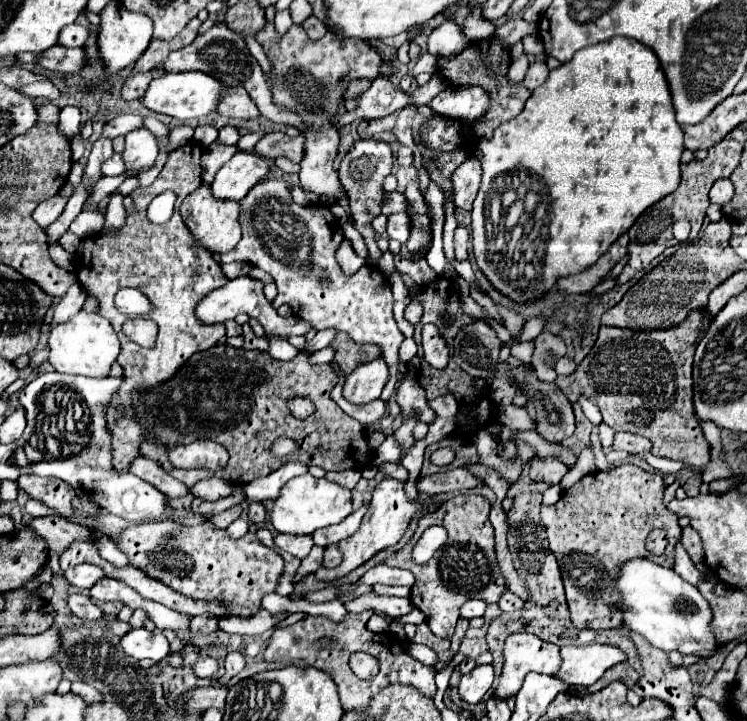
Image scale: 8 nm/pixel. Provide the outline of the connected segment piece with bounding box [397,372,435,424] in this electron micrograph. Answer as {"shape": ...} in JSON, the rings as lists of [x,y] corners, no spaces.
{"shape":[[[407,372],[405,378],[401,380],[399,390],[397,390],[397,402],[401,406],[403,418],[409,416],[411,410],[415,410],[415,412],[419,412],[421,422],[429,424],[431,420],[435,420],[435,412],[427,406],[425,390],[421,388],[421,384],[417,382],[417,376],[413,372]]]}

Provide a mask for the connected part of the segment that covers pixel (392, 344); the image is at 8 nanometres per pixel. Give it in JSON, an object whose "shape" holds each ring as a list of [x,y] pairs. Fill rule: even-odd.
{"shape":[[[265,178],[263,182],[253,186],[247,198],[241,200],[239,220],[243,226],[243,238],[231,252],[221,254],[221,264],[247,260],[253,266],[269,272],[275,278],[279,290],[277,298],[272,301],[273,307],[289,304],[293,312],[299,318],[311,322],[315,330],[345,330],[359,344],[379,344],[389,364],[389,382],[383,388],[381,398],[389,400],[399,380],[403,378],[398,361],[399,348],[405,336],[393,320],[393,296],[383,272],[377,267],[365,265],[357,274],[347,276],[335,260],[335,252],[339,248],[339,242],[343,240],[343,230],[337,224],[335,216],[327,206],[295,204],[283,180]],[[321,268],[329,270],[331,284],[327,288],[319,286]]]}

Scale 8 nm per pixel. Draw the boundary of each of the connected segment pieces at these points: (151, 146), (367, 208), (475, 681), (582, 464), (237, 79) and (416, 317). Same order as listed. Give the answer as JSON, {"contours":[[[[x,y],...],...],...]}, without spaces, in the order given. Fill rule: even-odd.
{"contours":[[[[135,128],[125,136],[123,158],[129,168],[151,168],[159,154],[159,140],[147,128]]],[[[357,140],[343,156],[339,166],[339,180],[349,196],[349,208],[351,208],[351,216],[355,216],[355,228],[367,240],[367,248],[373,260],[381,258],[383,252],[377,248],[377,240],[375,240],[377,232],[371,226],[371,222],[375,216],[381,214],[385,202],[383,180],[387,174],[391,174],[391,168],[393,168],[393,152],[391,146],[383,140]]],[[[481,664],[481,666],[475,666],[469,674],[465,674],[459,682],[459,692],[461,692],[461,698],[467,700],[469,704],[475,704],[475,702],[481,702],[485,698],[485,694],[489,692],[491,684],[493,684],[493,664]]],[[[585,446],[577,464],[567,472],[567,476],[561,480],[561,488],[569,490],[577,480],[581,480],[587,474],[593,474],[595,470],[595,454],[593,454],[593,446]]],[[[223,22],[221,24],[215,24],[211,30],[207,30],[205,34],[197,36],[193,44],[189,44],[187,48],[181,48],[181,50],[175,50],[169,54],[169,58],[159,64],[159,68],[167,68],[167,72],[187,72],[187,70],[201,70],[201,72],[207,72],[211,76],[215,76],[217,80],[221,80],[223,84],[227,86],[243,86],[249,96],[255,100],[255,104],[259,106],[259,112],[273,120],[273,122],[279,122],[279,124],[289,124],[289,126],[295,126],[297,130],[301,130],[303,122],[299,120],[297,114],[291,114],[291,112],[285,112],[283,108],[275,106],[273,100],[271,100],[271,90],[269,90],[269,84],[267,84],[267,78],[259,66],[259,62],[251,56],[251,52],[247,50],[245,46],[245,40],[241,36],[237,36],[233,30],[229,30]]],[[[413,286],[413,290],[411,290],[411,302],[409,302],[409,306],[405,308],[405,318],[407,318],[411,324],[417,324],[417,322],[421,320],[421,316],[423,316],[423,306],[415,300],[415,292],[419,292],[419,286]]]]}

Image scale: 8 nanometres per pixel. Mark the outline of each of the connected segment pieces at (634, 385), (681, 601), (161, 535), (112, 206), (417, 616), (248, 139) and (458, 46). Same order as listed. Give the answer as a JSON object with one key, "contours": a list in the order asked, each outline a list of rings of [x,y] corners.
{"contours":[[[[691,312],[679,328],[653,330],[653,332],[635,332],[627,328],[611,328],[601,326],[599,338],[591,352],[583,358],[577,370],[569,376],[559,376],[555,384],[563,390],[569,402],[577,402],[583,394],[593,404],[599,406],[603,414],[603,422],[609,424],[615,432],[631,432],[645,436],[653,442],[653,454],[679,460],[691,466],[705,466],[709,462],[709,442],[705,440],[699,418],[693,410],[693,380],[691,380],[691,364],[693,364],[693,342],[697,340],[699,330],[703,328],[703,312]]],[[[631,558],[619,566],[615,590],[621,596],[623,624],[641,634],[651,646],[663,652],[679,650],[683,654],[701,654],[701,658],[707,658],[717,650],[709,630],[711,608],[707,600],[697,586],[687,584],[673,568],[663,568],[649,558]]],[[[171,520],[135,524],[121,532],[115,544],[125,552],[133,568],[139,568],[149,578],[167,584],[187,598],[219,602],[227,616],[257,614],[263,596],[275,592],[285,570],[283,558],[263,546],[255,534],[249,532],[239,540],[231,540],[207,524],[181,526]]],[[[113,192],[111,198],[109,198],[109,204],[107,204],[107,220],[105,220],[105,226],[102,231],[117,230],[117,226],[125,222],[125,208],[123,208],[123,194],[119,192]]],[[[413,608],[409,614],[399,616],[399,618],[395,618],[395,620],[401,622],[403,626],[405,626],[405,624],[423,624],[423,622],[425,622],[425,616],[423,616],[423,612],[419,612],[417,608]]],[[[257,131],[240,137],[237,143],[237,149],[240,151],[248,151],[266,134],[265,131]]],[[[445,20],[437,26],[429,36],[429,52],[433,56],[457,56],[471,44],[469,38],[463,36],[461,26],[455,20]]]]}

